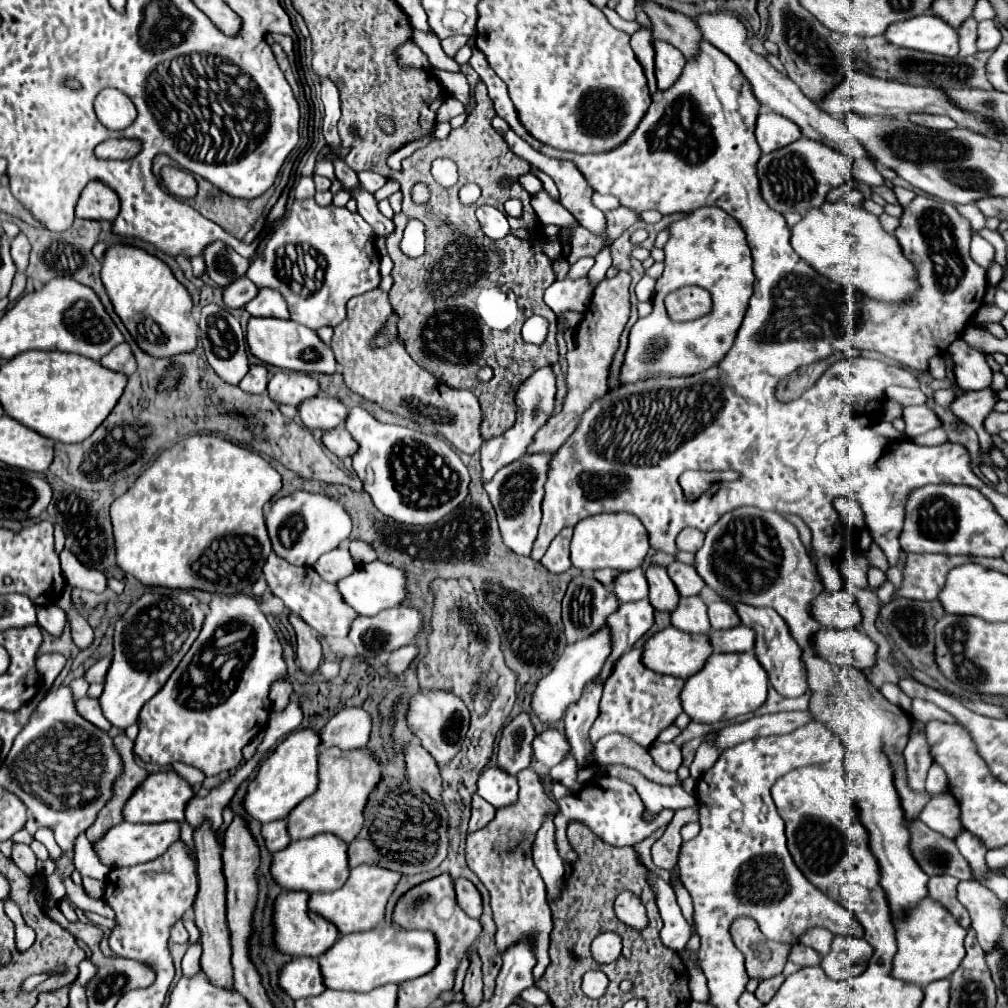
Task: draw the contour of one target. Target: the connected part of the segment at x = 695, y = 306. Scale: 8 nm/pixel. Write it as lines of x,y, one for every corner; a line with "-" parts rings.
696,286
676,290
666,298
666,310
674,322
696,320
710,310
710,294

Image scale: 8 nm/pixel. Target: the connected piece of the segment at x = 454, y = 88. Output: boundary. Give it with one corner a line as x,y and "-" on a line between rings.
434,70
436,78
442,82
442,86
454,96
458,98
464,106
470,104
472,94
470,94
470,84
466,80
464,74
454,74
454,72
446,72
446,70

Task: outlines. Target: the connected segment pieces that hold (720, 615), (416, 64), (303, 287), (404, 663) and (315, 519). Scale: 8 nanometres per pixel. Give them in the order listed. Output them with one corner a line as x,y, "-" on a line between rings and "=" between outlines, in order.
716,600
708,604
708,616
712,622
712,630
724,630
724,628
734,628
740,624
740,618
730,602
=
412,40
404,42
402,46
396,48
396,60
402,64
402,66
412,66
416,70
426,70
430,72
430,62
428,62
428,56
416,46
412,44
=
314,198
294,200
272,230
264,252
250,262
246,274
258,288
278,290
294,322
310,330
338,326
346,318
346,302
380,284
380,260
374,242
372,226
358,212
334,204
318,206
=
408,644
408,646
404,646
404,648
398,648
398,650
394,650
392,652
392,656
390,656
390,660
388,660
388,670
392,672
392,674
402,674
410,664
412,664
412,660
418,656
418,646
416,644
=
294,492
276,500
266,516
272,550
294,566
312,566
322,554
336,550
350,536
352,520
348,512
332,498
312,492

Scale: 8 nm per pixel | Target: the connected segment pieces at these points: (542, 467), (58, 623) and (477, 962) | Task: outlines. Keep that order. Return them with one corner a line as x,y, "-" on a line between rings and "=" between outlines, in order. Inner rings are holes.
524,454
516,462
504,466
494,474
494,478
484,486
490,502
498,516
498,526
502,534
502,542
520,556
530,556
532,544
538,534
540,526
540,504
544,496
544,482
548,470
548,456
546,454
=
49,605
37,609
38,625
53,636
60,636
66,626
66,614
62,608
=
468,952
468,960
470,960
470,968
466,972
464,978
464,1002
468,1002
470,1006
478,1006
482,1002
482,960
478,956
478,952

